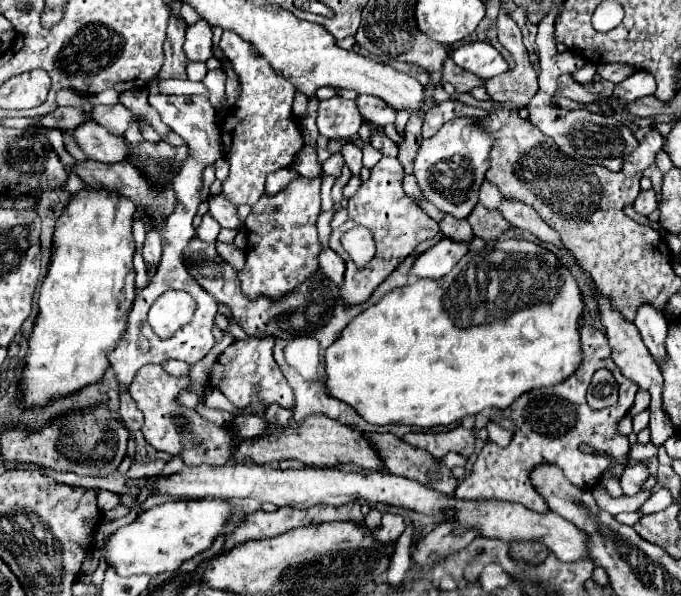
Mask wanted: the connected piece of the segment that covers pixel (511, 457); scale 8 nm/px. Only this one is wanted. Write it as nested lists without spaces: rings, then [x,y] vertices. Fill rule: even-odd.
[[[583,324],[579,328],[581,334],[581,352],[583,360],[581,366],[563,382],[555,386],[545,386],[537,388],[531,392],[525,392],[511,404],[511,408],[505,410],[493,410],[491,412],[491,422],[511,428],[513,430],[513,442],[507,448],[495,446],[493,442],[485,444],[477,456],[477,462],[471,470],[471,474],[459,482],[455,496],[465,498],[465,500],[485,500],[485,498],[495,498],[495,500],[507,500],[507,502],[517,502],[523,504],[525,508],[531,508],[535,512],[547,512],[547,504],[543,498],[539,498],[537,490],[531,484],[531,470],[537,464],[549,462],[559,466],[565,476],[579,488],[583,490],[593,490],[603,472],[609,466],[609,458],[615,458],[623,462],[629,452],[629,440],[617,430],[619,420],[631,410],[635,394],[637,394],[637,384],[621,374],[621,370],[615,366],[611,360],[611,348],[607,344],[607,336],[593,328],[591,324]],[[607,368],[613,372],[619,372],[619,402],[603,408],[603,410],[593,410],[587,406],[585,400],[585,390],[591,382],[591,376],[599,370]],[[587,442],[593,448],[605,452],[605,456],[593,456],[593,454],[583,454],[579,450],[579,444]]]

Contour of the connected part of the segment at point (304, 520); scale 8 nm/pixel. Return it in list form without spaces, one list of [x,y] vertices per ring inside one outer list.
[[[351,502],[351,504],[345,504],[345,506],[325,506],[325,504],[319,504],[315,508],[307,508],[307,510],[297,510],[297,508],[289,508],[289,506],[281,506],[277,508],[275,512],[263,512],[263,510],[257,510],[253,514],[249,514],[245,518],[243,524],[239,524],[231,534],[225,536],[225,550],[231,550],[247,540],[261,540],[261,538],[269,538],[269,536],[279,536],[291,528],[297,528],[297,526],[309,526],[309,524],[323,524],[323,522],[351,522],[351,524],[361,524],[363,522],[363,514],[361,514],[361,504],[359,502]]]

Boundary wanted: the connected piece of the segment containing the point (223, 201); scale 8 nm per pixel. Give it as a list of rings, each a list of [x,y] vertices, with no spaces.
[[[211,196],[209,198],[209,214],[223,228],[229,228],[229,230],[239,230],[243,224],[237,216],[237,206],[233,206],[225,196]]]

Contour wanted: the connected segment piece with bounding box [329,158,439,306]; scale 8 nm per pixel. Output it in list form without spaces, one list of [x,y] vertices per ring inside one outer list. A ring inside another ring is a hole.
[[[383,158],[371,168],[371,178],[361,184],[355,196],[349,198],[349,220],[333,230],[333,236],[329,240],[331,250],[335,250],[345,262],[347,262],[347,272],[345,272],[345,282],[341,286],[341,298],[345,304],[361,304],[365,302],[371,292],[397,268],[399,262],[403,262],[419,242],[433,238],[439,232],[439,224],[429,218],[417,204],[409,200],[409,196],[403,190],[403,166],[397,158]],[[353,224],[369,224],[369,230],[373,234],[377,252],[371,260],[371,264],[359,268],[355,262],[349,258],[349,254],[341,246],[341,236],[353,228]]]

